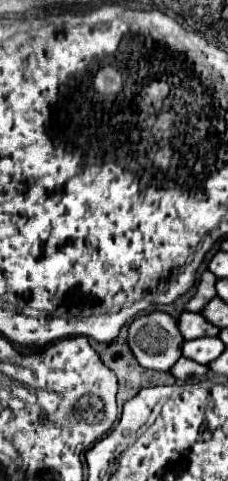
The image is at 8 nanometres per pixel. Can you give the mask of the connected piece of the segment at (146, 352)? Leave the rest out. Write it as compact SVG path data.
M162 311L134 319L128 329L128 345L144 369L170 371L182 357L182 343L178 321Z

